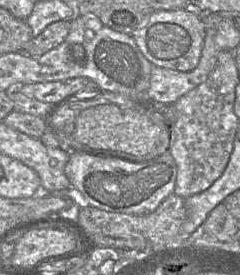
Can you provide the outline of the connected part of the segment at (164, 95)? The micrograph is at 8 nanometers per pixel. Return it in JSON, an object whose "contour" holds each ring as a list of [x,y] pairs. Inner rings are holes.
{"contour":[[[205,30],[200,61],[192,71],[181,72],[153,66],[147,94],[155,103],[175,104],[182,96],[207,80],[216,67],[219,47],[214,41],[214,30]]]}

